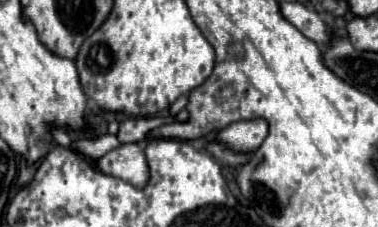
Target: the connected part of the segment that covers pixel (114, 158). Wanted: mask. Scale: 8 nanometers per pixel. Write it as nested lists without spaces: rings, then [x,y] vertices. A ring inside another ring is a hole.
[[[125,143],[125,145],[105,153],[97,161],[97,167],[105,175],[119,177],[139,189],[143,189],[149,179],[147,159],[143,155],[143,149],[137,143]]]

